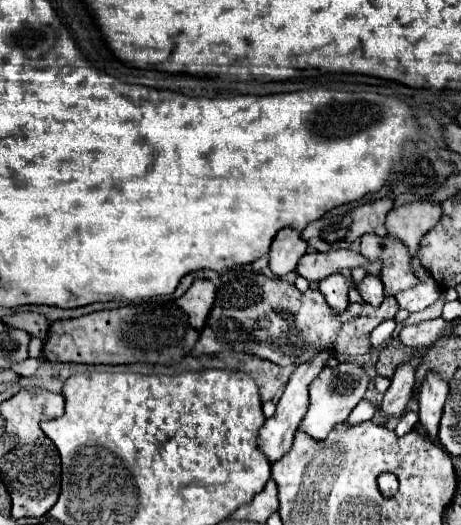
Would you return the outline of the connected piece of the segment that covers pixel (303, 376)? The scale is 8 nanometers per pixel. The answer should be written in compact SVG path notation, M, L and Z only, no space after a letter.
M319 353L315 359L311 359L309 363L303 363L303 365L299 365L299 367L295 369L295 373L291 375L291 379L289 379L289 383L287 383L287 387L285 387L279 403L277 403L275 415L273 415L271 419L267 419L267 421L263 423L263 427L259 429L257 447L261 449L261 453L265 453L265 457L269 459L269 463L279 461L279 459L291 449L291 445L293 445L293 435L295 435L295 431L297 431L297 427L299 427L301 419L305 417L307 407L309 407L309 391L307 391L307 389L309 389L309 383L321 373L321 369L325 367L325 361L327 361L329 357L331 357L329 353Z

